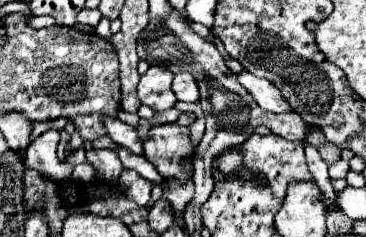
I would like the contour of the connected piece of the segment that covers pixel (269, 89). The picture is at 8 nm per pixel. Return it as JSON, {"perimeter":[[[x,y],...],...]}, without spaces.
{"perimeter":[[[242,72],[238,74],[240,84],[254,96],[254,100],[260,104],[260,108],[268,110],[268,112],[290,112],[292,108],[288,108],[288,102],[284,100],[284,96],[280,96],[280,90],[264,80],[264,78],[256,78],[250,72]]]}

